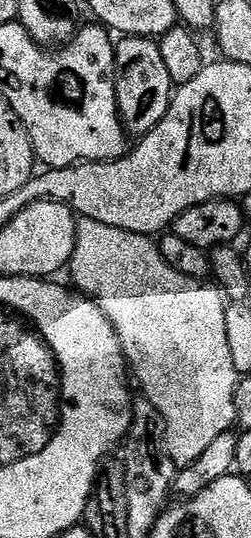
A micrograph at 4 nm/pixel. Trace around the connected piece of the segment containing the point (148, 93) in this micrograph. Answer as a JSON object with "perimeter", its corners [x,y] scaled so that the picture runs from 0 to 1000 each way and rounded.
{"perimeter":[[[538,63],[466,72],[454,87],[454,154],[486,234],[522,258],[558,260],[606,245],[637,223],[653,223],[653,208],[669,208],[677,184],[701,165],[685,141],[669,141],[669,125],[637,106],[637,89],[618,72],[562,71]]]}

